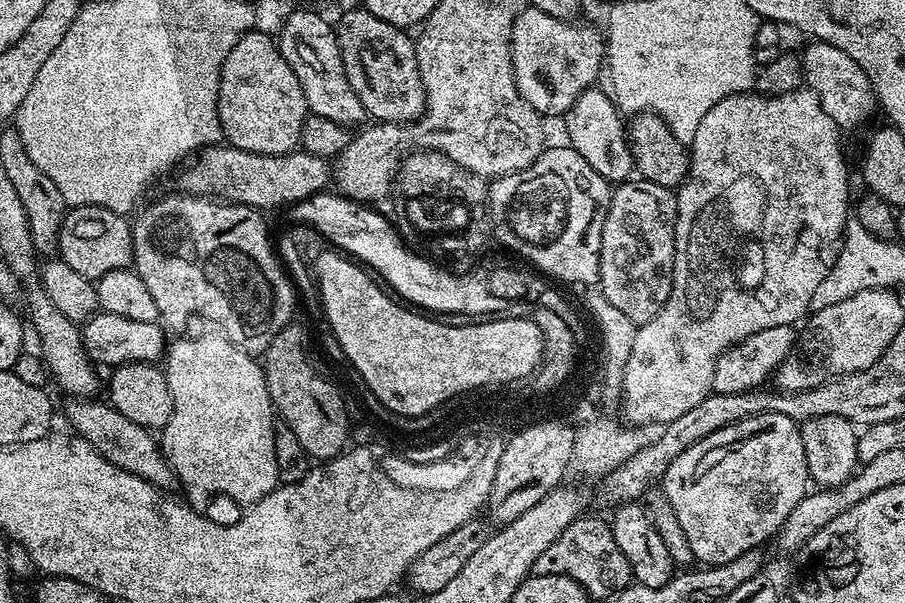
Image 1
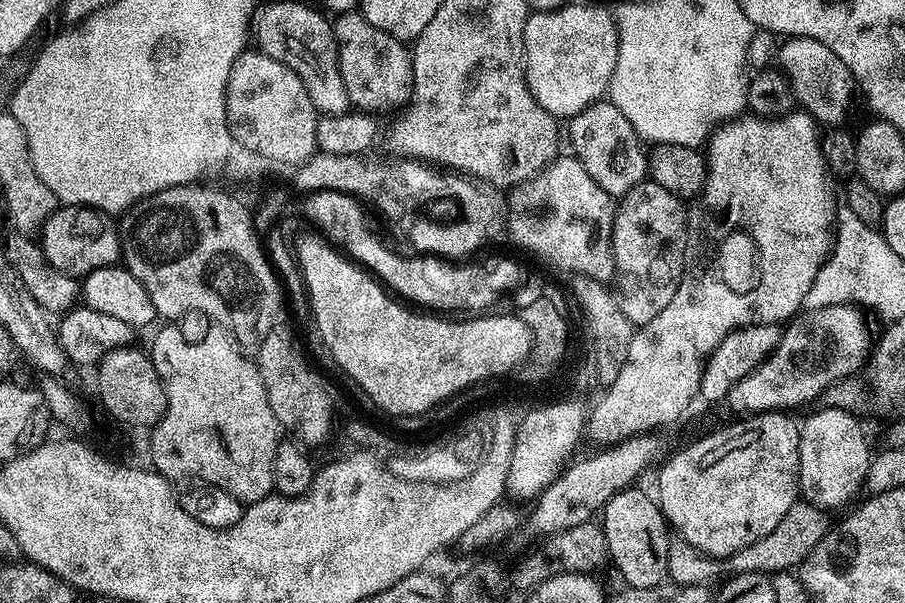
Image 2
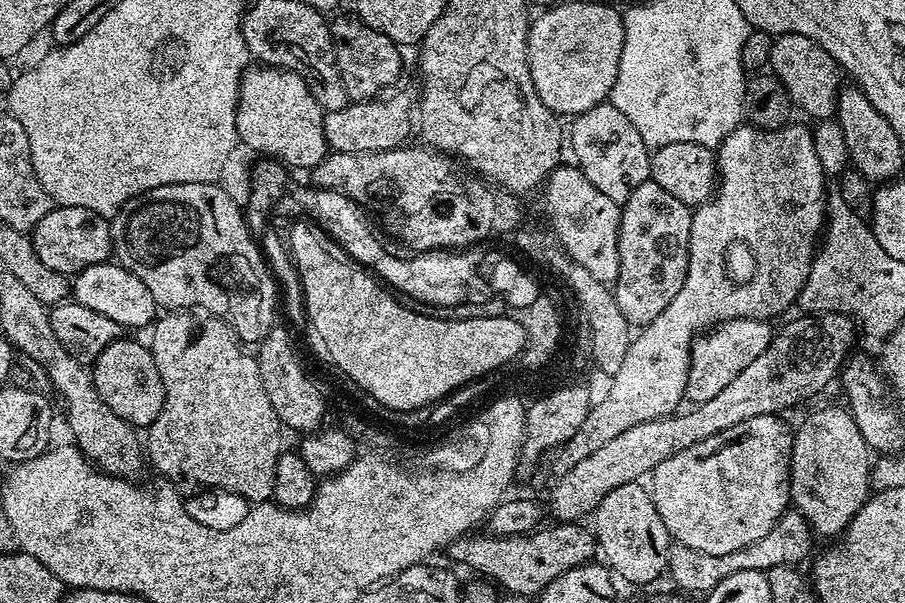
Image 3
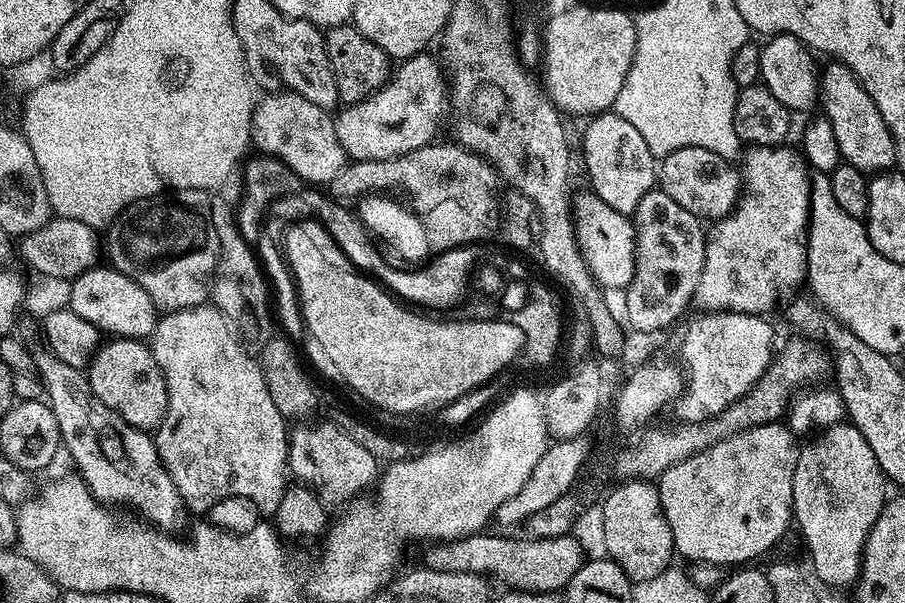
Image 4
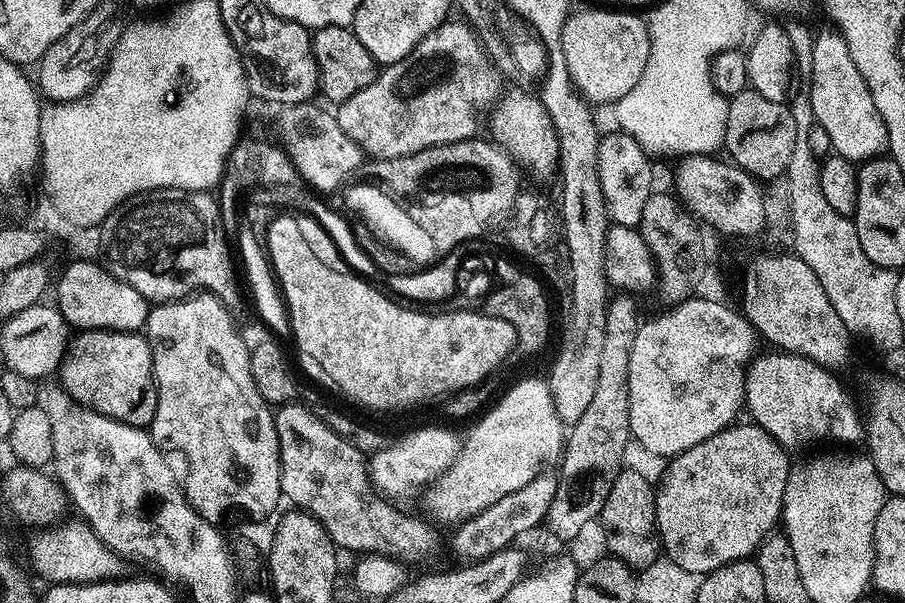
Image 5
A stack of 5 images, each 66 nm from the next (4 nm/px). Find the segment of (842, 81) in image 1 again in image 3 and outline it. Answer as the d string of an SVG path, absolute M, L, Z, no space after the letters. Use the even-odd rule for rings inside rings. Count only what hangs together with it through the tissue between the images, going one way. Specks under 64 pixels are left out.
M802 34L775 37L770 68L788 91L788 98L797 109L809 112L813 121L830 120L837 115L836 102L840 98L842 69L836 59Z

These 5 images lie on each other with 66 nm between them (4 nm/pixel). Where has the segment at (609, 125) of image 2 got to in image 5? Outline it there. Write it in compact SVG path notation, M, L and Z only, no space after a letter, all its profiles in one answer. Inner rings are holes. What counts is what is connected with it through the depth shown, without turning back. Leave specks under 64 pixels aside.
M613 130L612 133L601 135L598 146L598 178L602 182L602 198L608 207L608 219L612 224L621 224L627 228L639 229L642 218L642 206L652 197L652 164L649 153L644 151L641 144L627 132Z

